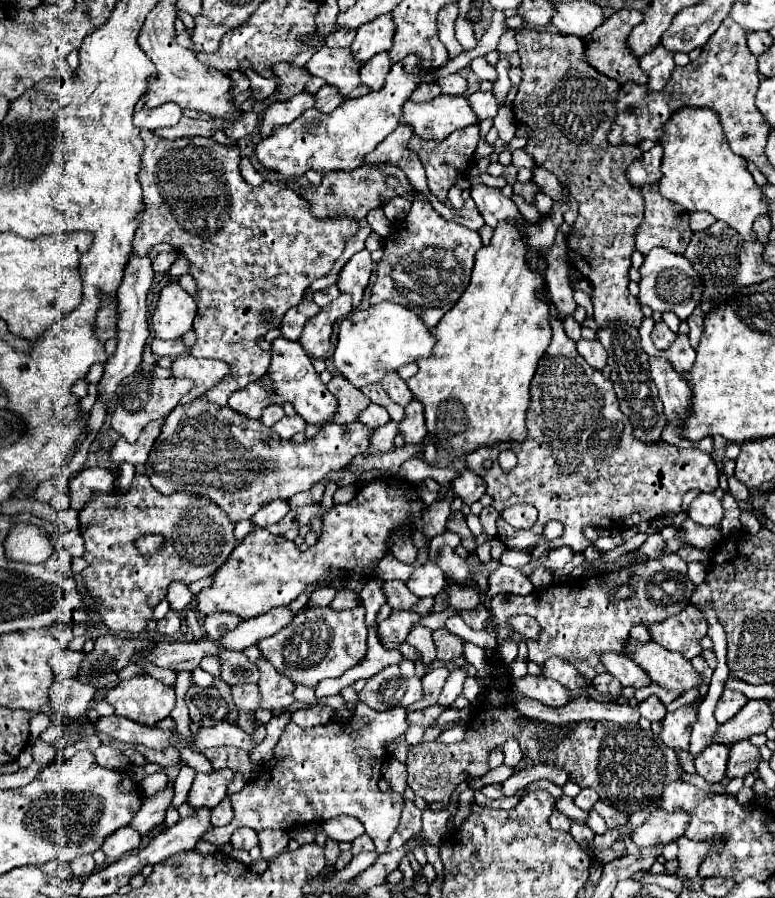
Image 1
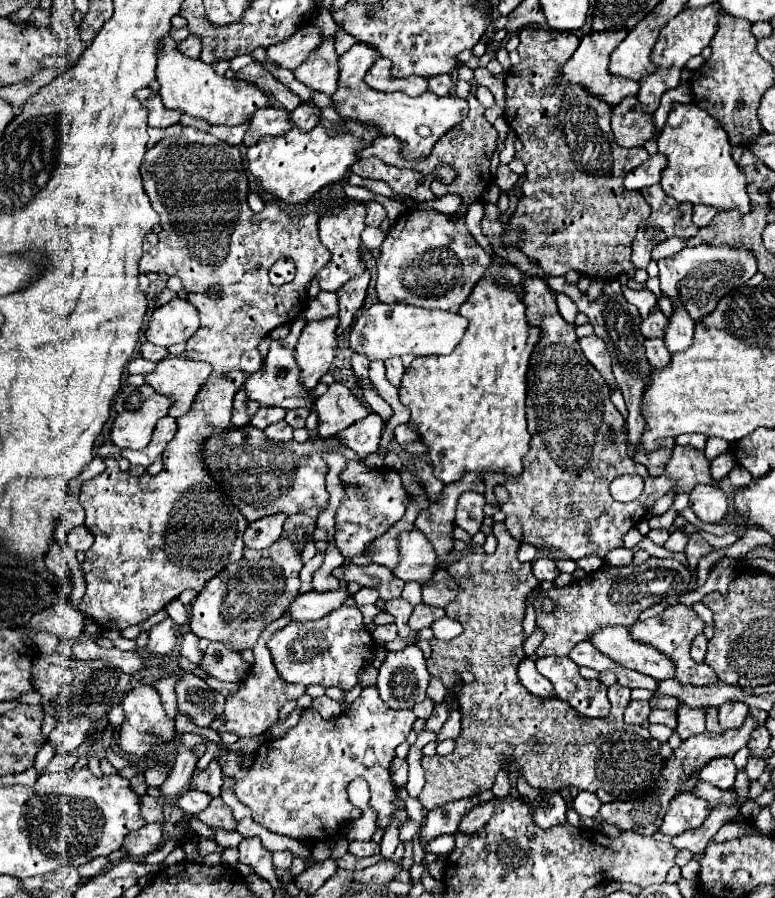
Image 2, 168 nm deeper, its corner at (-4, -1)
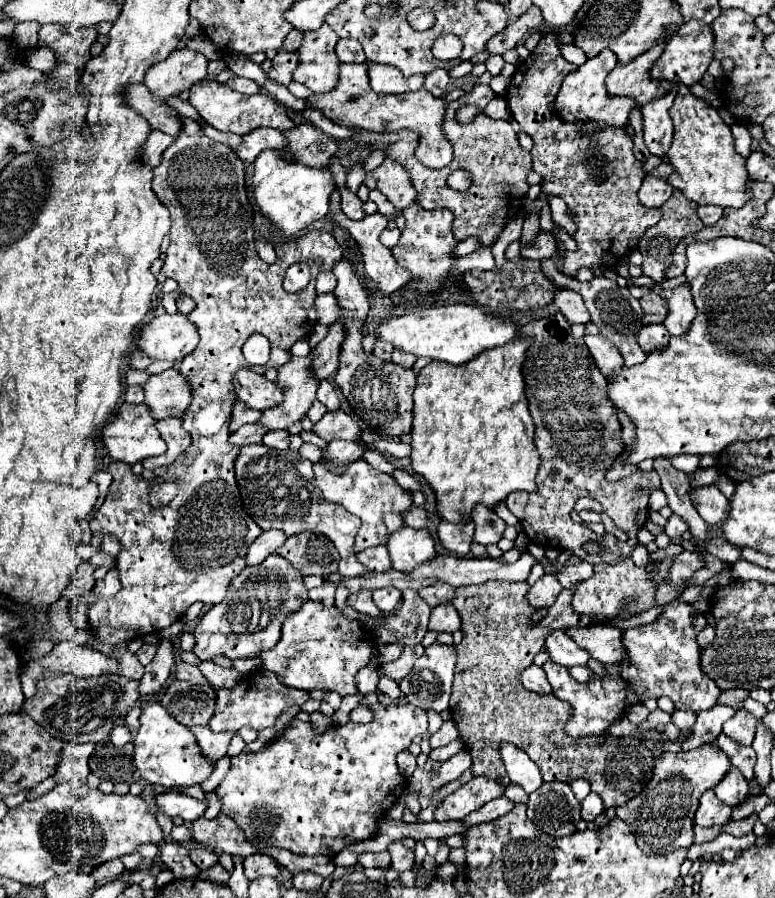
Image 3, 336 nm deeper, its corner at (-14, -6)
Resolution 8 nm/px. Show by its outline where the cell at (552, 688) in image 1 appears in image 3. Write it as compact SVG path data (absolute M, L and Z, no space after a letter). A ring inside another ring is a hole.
M529 665L523 673L521 673L521 681L525 685L525 689L535 691L539 695L551 695L551 685L545 677L545 671L537 665Z

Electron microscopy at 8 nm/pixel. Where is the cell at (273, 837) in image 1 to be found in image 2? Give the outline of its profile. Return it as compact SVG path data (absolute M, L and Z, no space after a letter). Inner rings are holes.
M273 852L273 864L275 864L275 868L281 868L281 870L291 868L291 864L293 864L291 852Z

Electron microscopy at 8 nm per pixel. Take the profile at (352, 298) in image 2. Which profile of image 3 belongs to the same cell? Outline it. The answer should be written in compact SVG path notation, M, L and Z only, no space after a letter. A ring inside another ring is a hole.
M341 319L329 327L327 337L315 347L317 353L313 359L313 373L317 379L327 379L331 373L339 369L339 353L345 337L347 337L347 325L343 325Z

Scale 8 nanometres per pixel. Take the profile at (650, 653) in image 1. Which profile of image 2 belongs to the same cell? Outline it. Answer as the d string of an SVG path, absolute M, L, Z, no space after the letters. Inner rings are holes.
M599 628L589 636L589 642L619 666L647 674L657 682L673 676L673 662L667 656L661 656L655 648L649 648L647 644L637 644L637 640L629 636L627 628Z

